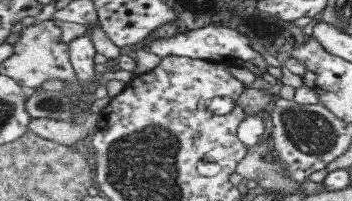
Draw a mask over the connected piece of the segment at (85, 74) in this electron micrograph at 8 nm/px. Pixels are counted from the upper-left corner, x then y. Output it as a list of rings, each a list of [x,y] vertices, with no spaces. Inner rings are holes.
[[[92,24],[87,26],[87,33],[83,34],[83,37],[79,37],[76,40],[71,41],[70,46],[70,60],[73,67],[76,70],[78,78],[88,83],[96,78],[97,72],[95,72],[97,49],[93,45],[93,30],[95,27]]]

